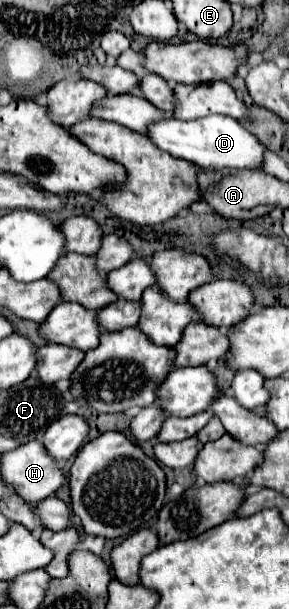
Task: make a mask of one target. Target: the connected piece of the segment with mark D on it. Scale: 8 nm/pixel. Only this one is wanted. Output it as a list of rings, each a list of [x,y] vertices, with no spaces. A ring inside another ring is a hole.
[[[208,115],[192,121],[182,119],[160,119],[156,123],[148,125],[146,137],[162,151],[170,153],[172,157],[186,159],[200,167],[232,167],[232,169],[258,169],[262,163],[264,145],[258,143],[258,139],[248,133],[236,119],[226,115]]]

